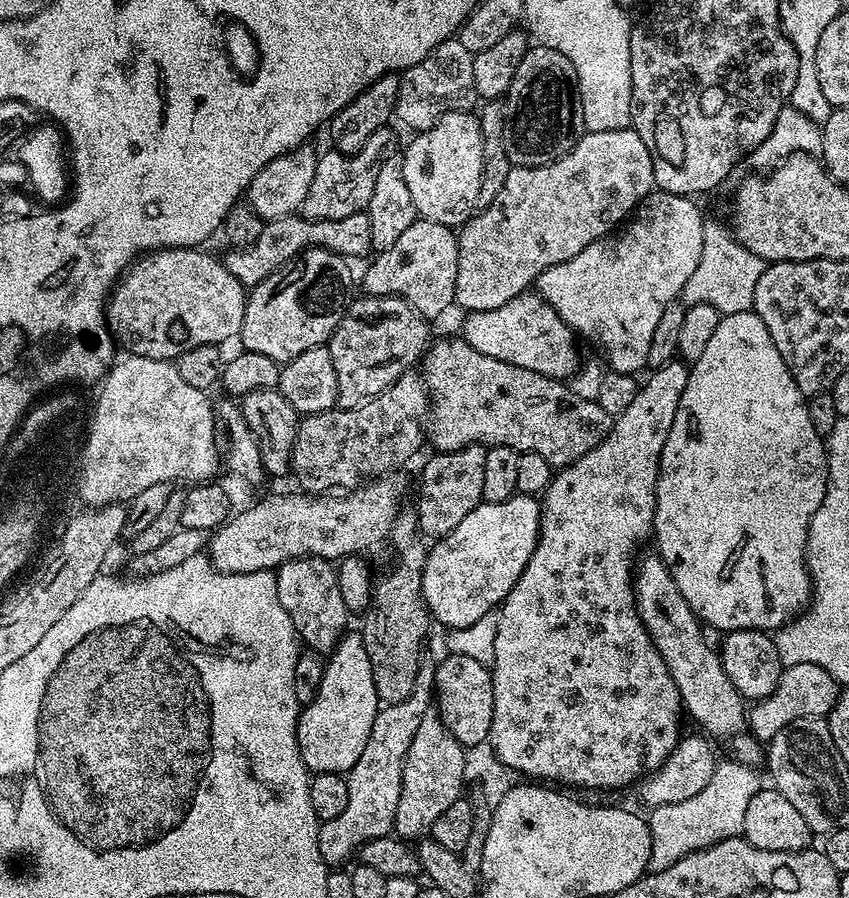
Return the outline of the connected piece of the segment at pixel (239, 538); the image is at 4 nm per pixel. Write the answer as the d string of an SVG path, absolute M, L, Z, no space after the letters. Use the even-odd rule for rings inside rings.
M389 474L379 478L373 478L351 490L345 491L343 494L305 494L303 491L295 490L296 492L284 492L281 496L268 496L265 500L260 500L257 504L252 504L249 508L244 508L233 511L228 519L211 533L206 555L212 562L213 568L217 572L225 572L226 574L250 574L251 572L266 572L275 570L281 564L285 564L287 560L291 560L297 556L317 556L329 562L340 562L344 557L355 556L357 554L364 554L367 548L372 548L375 544L380 544L389 539L392 523L396 520L396 513L401 511L402 504L400 499L404 496L404 480L400 474Z

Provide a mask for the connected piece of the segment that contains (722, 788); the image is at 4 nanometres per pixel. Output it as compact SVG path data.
M733 760L719 761L710 778L710 782L702 788L698 794L691 795L683 802L667 803L666 806L656 807L649 811L647 821L650 830L651 850L648 859L648 869L651 872L661 872L686 855L699 848L708 847L717 840L725 840L728 837L739 836L743 833L747 803L754 794L760 791L762 782L758 780L756 770L751 765Z

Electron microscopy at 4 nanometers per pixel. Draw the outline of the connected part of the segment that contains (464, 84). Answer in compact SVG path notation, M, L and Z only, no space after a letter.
M453 38L442 41L422 62L403 69L399 73L395 119L411 130L423 130L434 126L447 112L467 109L476 96L473 55L459 38Z

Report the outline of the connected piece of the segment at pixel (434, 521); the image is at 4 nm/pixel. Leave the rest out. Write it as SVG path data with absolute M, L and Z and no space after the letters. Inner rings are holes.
M471 444L462 450L436 452L424 464L420 472L420 493L416 496L414 511L419 531L425 537L439 538L450 534L470 510L482 503L482 482L488 448L482 444Z

